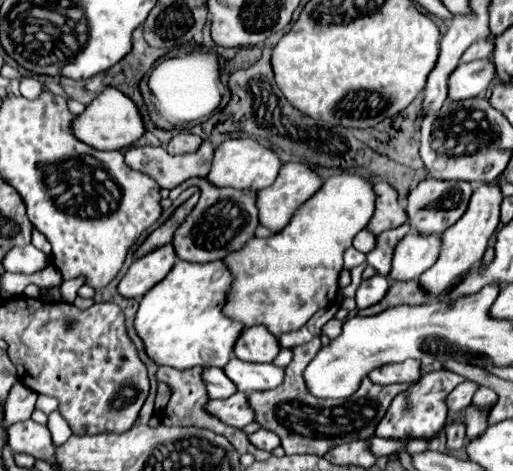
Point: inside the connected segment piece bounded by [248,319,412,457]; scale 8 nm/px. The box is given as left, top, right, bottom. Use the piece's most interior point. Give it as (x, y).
(305, 424)

